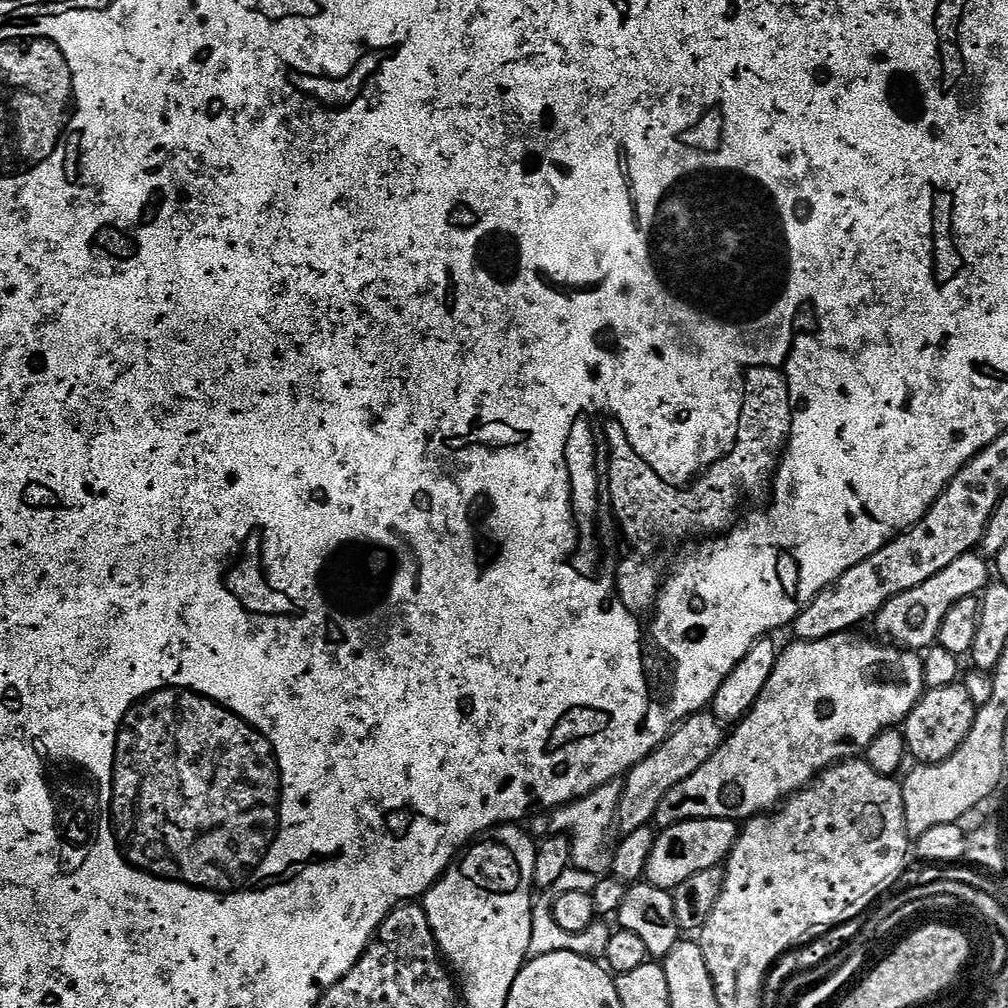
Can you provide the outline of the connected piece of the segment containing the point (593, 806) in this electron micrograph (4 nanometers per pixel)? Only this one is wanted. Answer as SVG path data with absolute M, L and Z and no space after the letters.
M616 777L610 783L596 788L590 795L581 796L580 799L561 805L553 811L550 831L553 835L561 835L564 831L570 835L573 867L586 873L594 873L598 878L611 871L614 850L606 846L606 836L608 830L615 825L617 806L620 804L623 789L624 780Z

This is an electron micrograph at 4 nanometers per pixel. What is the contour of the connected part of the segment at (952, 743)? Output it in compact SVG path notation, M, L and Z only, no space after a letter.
M963 682L928 688L902 725L908 755L916 759L917 765L946 762L946 758L966 742L966 734L970 734L974 726L976 710L977 704Z

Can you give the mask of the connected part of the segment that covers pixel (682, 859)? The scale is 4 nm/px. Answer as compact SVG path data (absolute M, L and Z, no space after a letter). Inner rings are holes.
M687 820L663 829L657 835L654 850L648 859L647 883L653 884L656 888L675 890L682 882L686 882L686 878L698 874L698 870L710 870L723 865L732 852L732 847L736 844L737 835L738 824L735 820Z

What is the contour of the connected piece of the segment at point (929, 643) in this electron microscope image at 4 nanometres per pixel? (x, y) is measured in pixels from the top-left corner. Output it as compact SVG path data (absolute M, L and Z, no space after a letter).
M979 551L962 554L962 558L954 558L954 562L946 566L946 570L938 570L934 578L926 578L922 586L914 586L914 590L906 590L893 600L887 600L884 607L876 613L874 625L876 624L878 631L893 636L897 640L895 643L905 649L928 650L937 643L942 618L950 614L950 606L954 606L954 602L962 602L962 598L979 597L988 587L988 568L990 572L989 561Z

